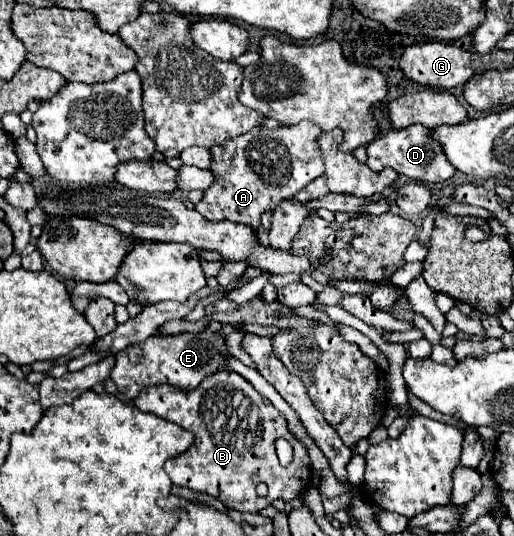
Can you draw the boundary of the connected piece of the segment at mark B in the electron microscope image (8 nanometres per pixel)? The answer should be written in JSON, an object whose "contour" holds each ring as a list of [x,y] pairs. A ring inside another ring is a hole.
{"contour":[[[227,369],[209,375],[203,379],[201,387],[195,387],[195,391],[179,391],[177,387],[167,385],[147,387],[147,391],[133,403],[139,411],[149,411],[161,419],[173,421],[195,435],[193,447],[165,463],[165,471],[175,485],[207,493],[219,499],[225,507],[243,513],[259,513],[275,499],[291,501],[309,487],[309,475],[313,471],[307,447],[291,435],[285,417],[271,405],[271,401],[257,393],[253,385],[235,371]],[[279,437],[287,439],[293,447],[293,463],[287,467],[281,467],[275,453],[275,441]],[[259,483],[267,483],[267,497],[255,493]]]}

